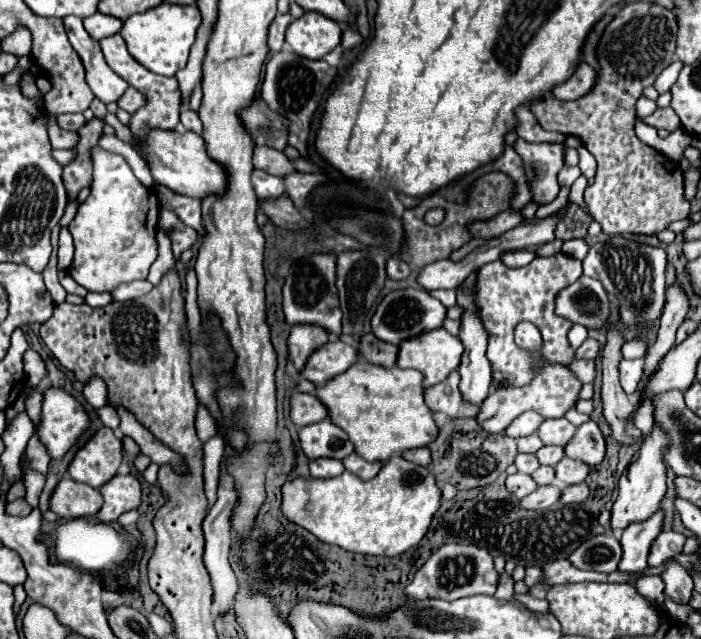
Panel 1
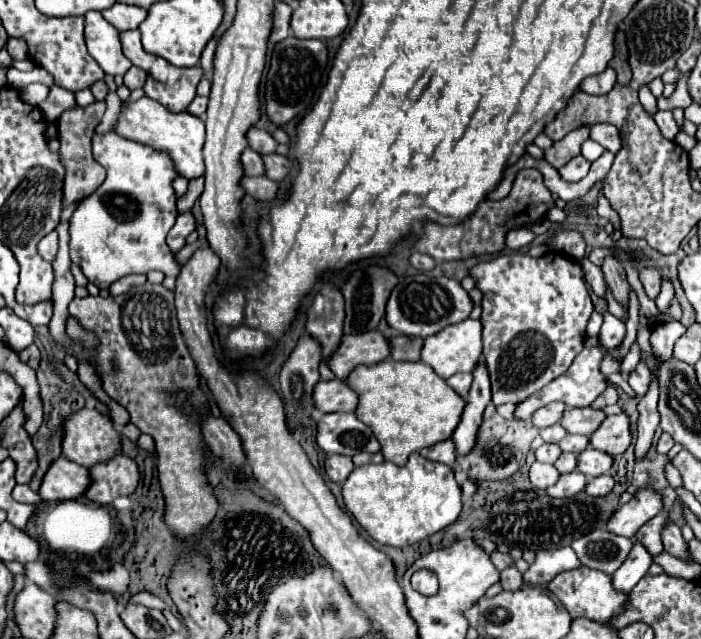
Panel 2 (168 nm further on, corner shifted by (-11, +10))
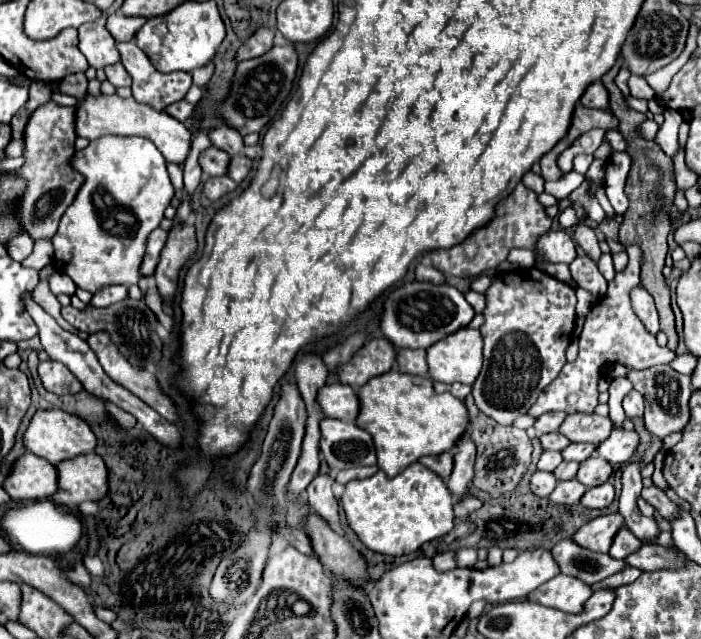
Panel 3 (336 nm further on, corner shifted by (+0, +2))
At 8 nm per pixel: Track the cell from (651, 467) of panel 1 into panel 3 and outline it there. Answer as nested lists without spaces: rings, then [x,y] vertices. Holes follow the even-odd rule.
[[[620,514],[598,516],[586,522],[584,526],[580,526],[572,536],[572,540],[592,552],[608,552],[612,544],[612,536],[618,532],[618,528],[624,526],[624,520],[620,518],[622,518]]]

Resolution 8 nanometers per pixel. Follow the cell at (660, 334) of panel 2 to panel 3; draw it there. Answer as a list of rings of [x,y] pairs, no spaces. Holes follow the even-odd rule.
[[[628,246],[628,266],[622,272],[616,272],[616,278],[608,282],[608,290],[604,296],[598,298],[598,302],[592,306],[592,310],[586,316],[584,330],[580,334],[578,342],[578,356],[574,362],[564,364],[558,378],[544,388],[544,392],[538,396],[536,404],[528,410],[530,416],[542,416],[546,412],[556,410],[594,410],[598,406],[598,380],[602,376],[602,370],[606,364],[624,364],[634,370],[646,370],[658,364],[670,364],[676,354],[668,348],[660,348],[656,344],[656,338],[646,332],[638,316],[632,312],[630,306],[630,290],[638,286],[640,282],[640,260],[642,250],[638,246]]]

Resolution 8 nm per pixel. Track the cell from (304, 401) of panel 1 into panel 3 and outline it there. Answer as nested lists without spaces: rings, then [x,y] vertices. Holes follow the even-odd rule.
[[[326,384],[318,392],[318,404],[328,418],[354,422],[360,412],[360,400],[348,384]]]

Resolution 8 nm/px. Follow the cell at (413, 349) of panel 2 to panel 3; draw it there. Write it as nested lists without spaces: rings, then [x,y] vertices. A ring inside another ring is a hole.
[[[400,350],[396,366],[400,372],[416,374],[416,376],[428,376],[428,364],[426,364],[426,350]]]

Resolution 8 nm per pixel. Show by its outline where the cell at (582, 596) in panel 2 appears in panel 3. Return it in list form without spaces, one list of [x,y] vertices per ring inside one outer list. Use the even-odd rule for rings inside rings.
[[[558,574],[556,578],[540,584],[534,592],[530,592],[528,600],[568,614],[578,614],[590,596],[592,590],[588,584],[576,580],[574,576]]]

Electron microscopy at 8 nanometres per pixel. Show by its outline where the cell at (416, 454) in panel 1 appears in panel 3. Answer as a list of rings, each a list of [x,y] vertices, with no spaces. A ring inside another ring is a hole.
[[[444,452],[440,456],[424,456],[418,462],[424,464],[426,468],[430,468],[432,472],[436,472],[440,478],[448,480],[448,476],[452,474],[452,468],[454,468],[454,454],[452,452]]]

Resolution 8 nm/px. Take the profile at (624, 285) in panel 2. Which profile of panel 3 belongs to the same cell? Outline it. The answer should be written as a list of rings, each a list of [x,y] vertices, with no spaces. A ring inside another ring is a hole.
[[[578,224],[578,226],[576,226],[576,232],[574,232],[574,240],[576,240],[576,244],[582,246],[582,250],[584,250],[594,262],[598,262],[598,258],[600,258],[602,252],[600,252],[600,248],[598,248],[596,234],[594,234],[594,230],[592,230],[590,226]]]

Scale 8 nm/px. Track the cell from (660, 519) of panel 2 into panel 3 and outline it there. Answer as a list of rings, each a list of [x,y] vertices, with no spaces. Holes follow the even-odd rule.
[[[620,528],[620,532],[616,532],[616,536],[612,540],[612,548],[608,554],[612,558],[626,558],[628,554],[636,552],[638,548],[640,548],[640,540],[628,528]]]

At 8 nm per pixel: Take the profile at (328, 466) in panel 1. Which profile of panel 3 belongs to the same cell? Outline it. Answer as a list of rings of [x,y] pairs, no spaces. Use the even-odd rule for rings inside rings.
[[[318,474],[312,484],[306,490],[308,496],[308,504],[310,508],[322,518],[326,520],[334,530],[340,530],[340,516],[338,516],[338,500],[334,498],[332,492],[332,484],[334,480],[326,474]]]

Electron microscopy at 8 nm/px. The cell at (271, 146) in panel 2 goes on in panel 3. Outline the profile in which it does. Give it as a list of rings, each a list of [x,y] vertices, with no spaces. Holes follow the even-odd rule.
[[[212,126],[212,128],[208,128],[208,138],[210,138],[212,146],[228,152],[230,156],[240,154],[242,146],[244,146],[240,132],[236,132],[234,128],[228,128],[228,126]]]

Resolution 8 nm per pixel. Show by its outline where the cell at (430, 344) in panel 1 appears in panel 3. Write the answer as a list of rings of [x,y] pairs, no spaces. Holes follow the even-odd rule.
[[[474,328],[458,330],[440,342],[436,342],[432,348],[428,348],[428,368],[434,382],[462,382],[462,384],[474,384],[476,376],[482,368],[482,334]]]

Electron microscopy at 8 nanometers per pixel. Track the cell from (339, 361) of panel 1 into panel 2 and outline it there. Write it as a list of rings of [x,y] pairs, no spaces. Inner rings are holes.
[[[365,332],[355,336],[343,336],[339,348],[331,354],[331,372],[335,372],[335,378],[345,380],[349,372],[359,364],[377,364],[389,356],[389,342],[387,338],[377,332]]]

